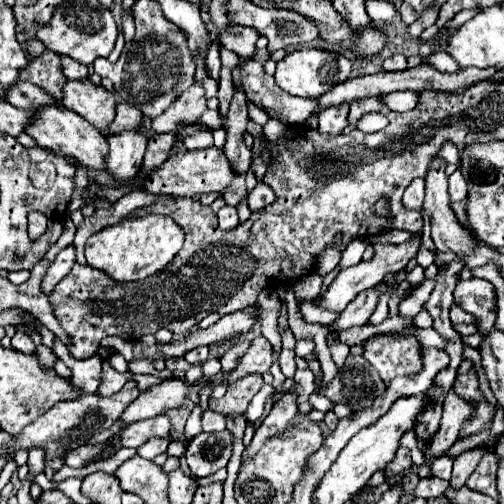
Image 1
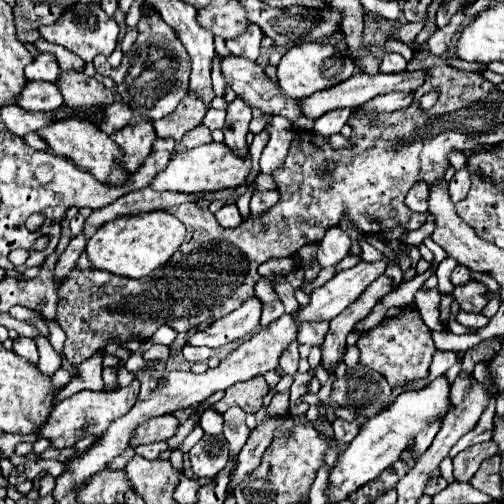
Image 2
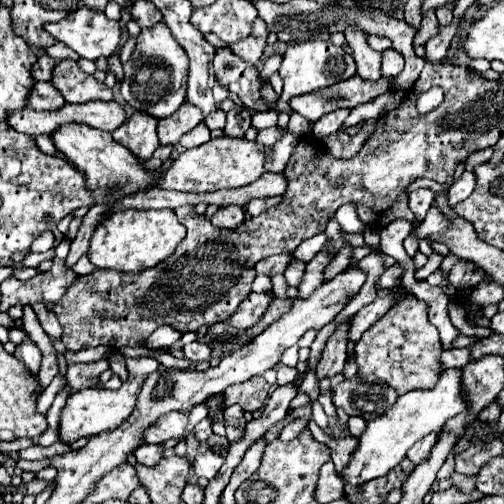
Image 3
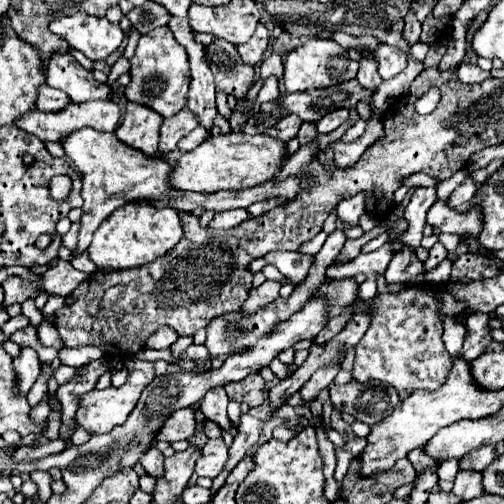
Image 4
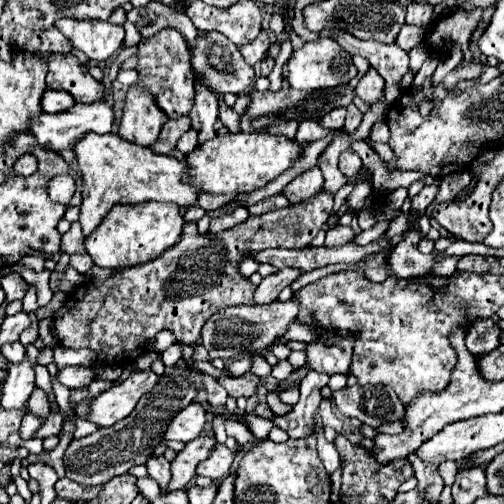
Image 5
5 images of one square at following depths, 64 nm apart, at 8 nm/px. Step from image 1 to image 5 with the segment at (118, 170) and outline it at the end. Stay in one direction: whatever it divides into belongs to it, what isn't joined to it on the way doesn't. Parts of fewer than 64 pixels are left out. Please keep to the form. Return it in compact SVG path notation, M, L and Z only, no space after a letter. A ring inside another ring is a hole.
M134 84L126 96L118 136L122 136L132 144L150 148L152 144L156 144L160 128L164 126L166 120L168 118L156 106L154 96L150 92L142 92L142 88Z

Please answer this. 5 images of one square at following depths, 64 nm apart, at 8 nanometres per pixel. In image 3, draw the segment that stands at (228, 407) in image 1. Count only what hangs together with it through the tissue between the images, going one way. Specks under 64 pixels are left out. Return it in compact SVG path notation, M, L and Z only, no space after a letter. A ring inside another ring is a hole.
M254 376L248 382L232 384L228 392L224 392L224 404L240 404L246 412L256 412L264 406L270 392L270 384L262 376Z

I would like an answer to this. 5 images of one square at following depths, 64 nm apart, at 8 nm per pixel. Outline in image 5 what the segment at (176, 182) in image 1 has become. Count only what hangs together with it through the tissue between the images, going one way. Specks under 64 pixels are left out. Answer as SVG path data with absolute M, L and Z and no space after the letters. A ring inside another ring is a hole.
M236 132L206 140L186 156L186 164L188 172L192 172L192 184L196 184L196 188L204 188L204 192L252 192L264 188L270 180L288 170L300 152L302 146L284 136L272 136L268 132Z

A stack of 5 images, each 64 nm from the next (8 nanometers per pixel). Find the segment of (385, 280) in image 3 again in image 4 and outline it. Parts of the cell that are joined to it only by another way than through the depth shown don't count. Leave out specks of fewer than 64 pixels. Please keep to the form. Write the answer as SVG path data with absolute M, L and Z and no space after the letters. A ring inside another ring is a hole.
M406 248L402 252L396 252L384 272L384 280L386 284L394 284L394 282L400 282L400 284L406 284L410 276L422 276L424 274L424 264L416 258L414 250Z

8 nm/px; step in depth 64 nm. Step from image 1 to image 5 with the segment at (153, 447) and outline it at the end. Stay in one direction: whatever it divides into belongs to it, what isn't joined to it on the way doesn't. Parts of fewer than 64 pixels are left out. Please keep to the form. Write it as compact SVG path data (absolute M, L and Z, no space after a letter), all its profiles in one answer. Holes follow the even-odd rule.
M150 456L144 466L148 470L148 476L152 476L160 484L160 488L166 490L168 482L170 482L170 464L168 464L168 460L164 456Z

